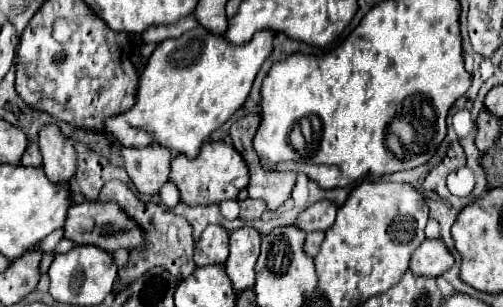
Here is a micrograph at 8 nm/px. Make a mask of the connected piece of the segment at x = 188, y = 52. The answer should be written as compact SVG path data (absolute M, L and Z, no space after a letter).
M197 25L195 29L183 33L177 39L167 39L159 43L141 75L135 107L129 113L117 115L115 119L107 119L105 133L109 133L125 147L145 147L157 141L163 147L175 149L177 153L185 153L189 157L199 155L199 147L203 145L203 141L245 103L257 71L273 51L273 37L273 31L257 31L249 43L235 47L233 43L227 43L223 35L215 35L205 27Z

